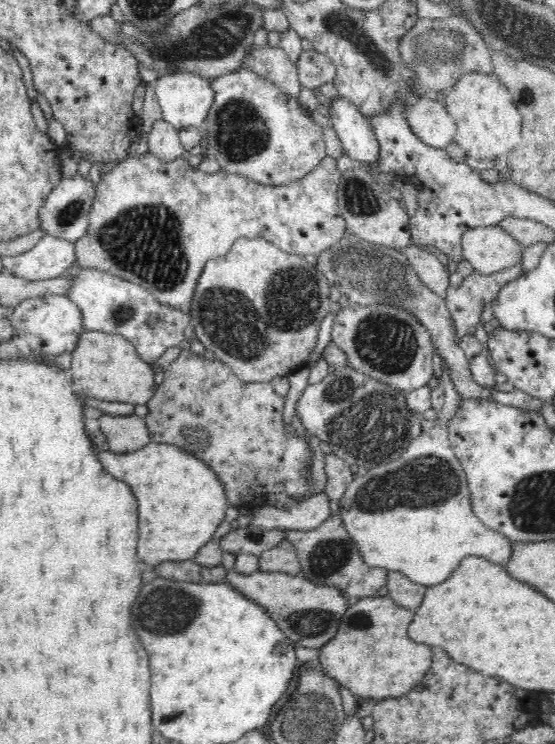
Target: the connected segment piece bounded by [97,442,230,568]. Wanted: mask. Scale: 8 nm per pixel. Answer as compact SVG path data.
M150 442L140 450L117 454L110 451L99 452L98 461L106 474L113 476L115 480L121 480L129 486L138 502L137 530L140 538L137 542L137 556L143 567L155 568L166 561L186 561L193 559L208 541L214 540L212 534L220 522L224 521L227 509L230 507L225 494L225 488L218 482L214 471L206 467L198 458L186 454L186 451L178 450L178 447Z

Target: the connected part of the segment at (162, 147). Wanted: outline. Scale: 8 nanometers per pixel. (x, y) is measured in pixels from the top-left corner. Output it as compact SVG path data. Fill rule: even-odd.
M162 118L154 123L148 132L148 151L162 162L172 162L184 151L179 139L179 131Z

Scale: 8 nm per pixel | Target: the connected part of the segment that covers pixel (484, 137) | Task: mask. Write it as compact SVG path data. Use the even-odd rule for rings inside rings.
M466 74L455 82L446 92L444 104L446 111L455 121L454 142L465 150L467 156L478 159L494 159L504 152L510 152L522 142L520 128L521 114L514 105L508 88L495 74Z

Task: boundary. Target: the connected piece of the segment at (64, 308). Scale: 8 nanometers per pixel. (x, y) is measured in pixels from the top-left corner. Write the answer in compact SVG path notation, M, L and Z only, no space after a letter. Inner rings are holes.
M42 294L22 299L9 316L15 339L26 349L38 351L44 355L60 355L72 352L77 336L84 330L81 326L81 312L66 296Z

